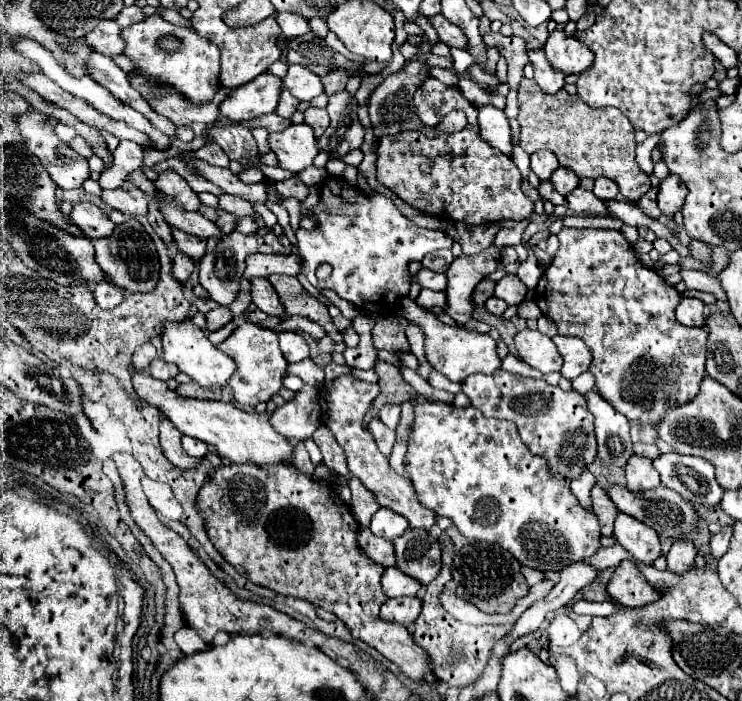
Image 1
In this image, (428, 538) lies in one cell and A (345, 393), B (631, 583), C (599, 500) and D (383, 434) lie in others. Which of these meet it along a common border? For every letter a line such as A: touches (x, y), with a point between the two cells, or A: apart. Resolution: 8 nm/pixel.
A: touches (421, 527)
B: apart
C: apart
D: apart

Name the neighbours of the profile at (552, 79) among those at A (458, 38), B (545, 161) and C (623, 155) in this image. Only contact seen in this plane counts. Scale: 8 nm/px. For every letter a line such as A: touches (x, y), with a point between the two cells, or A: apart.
A: apart
B: apart
C: touches (543, 90)

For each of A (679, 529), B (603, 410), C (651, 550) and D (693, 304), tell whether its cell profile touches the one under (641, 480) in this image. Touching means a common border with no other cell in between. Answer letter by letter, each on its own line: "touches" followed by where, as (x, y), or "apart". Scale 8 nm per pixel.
A: touches (640, 491)
B: touches (627, 460)
C: apart
D: apart

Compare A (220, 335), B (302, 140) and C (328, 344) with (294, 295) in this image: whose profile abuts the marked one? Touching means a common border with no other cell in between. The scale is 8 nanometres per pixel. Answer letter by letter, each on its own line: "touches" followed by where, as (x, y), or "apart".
A: apart
B: apart
C: touches (333, 339)

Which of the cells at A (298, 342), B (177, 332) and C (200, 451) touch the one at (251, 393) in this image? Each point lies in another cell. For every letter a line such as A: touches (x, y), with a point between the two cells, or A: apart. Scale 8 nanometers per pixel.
A: touches (280, 349)
B: touches (231, 359)
C: apart

